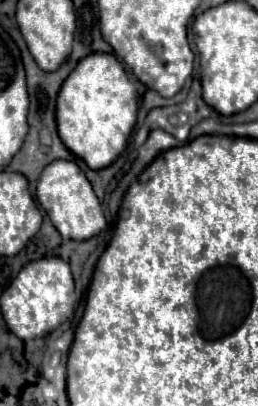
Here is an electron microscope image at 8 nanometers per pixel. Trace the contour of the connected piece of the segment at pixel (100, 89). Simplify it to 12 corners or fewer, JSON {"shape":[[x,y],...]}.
{"shape":[[114,54],[78,62],[58,134],[92,170],[124,152],[136,88]]}

